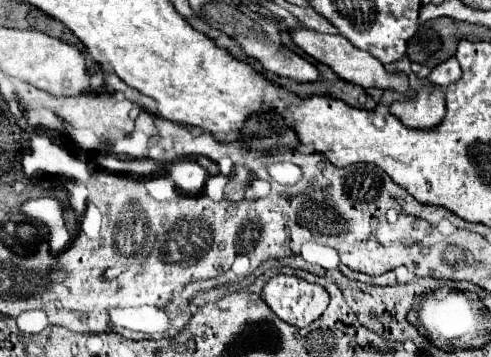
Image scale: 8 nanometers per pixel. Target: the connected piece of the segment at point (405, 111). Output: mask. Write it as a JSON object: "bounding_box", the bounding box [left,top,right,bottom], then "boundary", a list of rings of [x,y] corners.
{"bounding_box":[389,84,445,130],"boundary":[[[425,84],[413,96],[395,100],[389,106],[389,110],[407,128],[431,130],[437,124],[441,124],[441,120],[445,116],[445,94],[441,88]]]}

